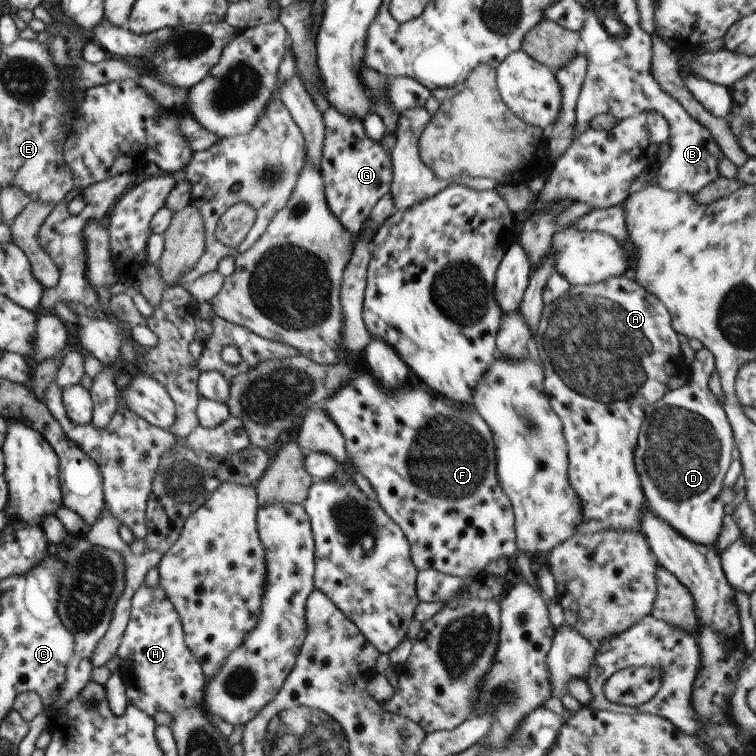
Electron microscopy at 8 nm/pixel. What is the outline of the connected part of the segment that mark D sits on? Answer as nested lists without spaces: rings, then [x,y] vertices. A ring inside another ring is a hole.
[[[708,348],[695,352],[693,362],[687,368],[688,380],[684,386],[667,393],[652,406],[645,407],[644,424],[640,427],[634,462],[640,477],[647,507],[674,528],[686,540],[707,547],[714,547],[725,516],[720,492],[724,477],[732,462],[734,434],[721,402],[709,388],[710,376],[716,371],[715,358]]]

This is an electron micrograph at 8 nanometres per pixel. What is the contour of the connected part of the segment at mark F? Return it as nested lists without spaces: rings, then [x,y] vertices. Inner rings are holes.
[[[362,368],[362,374],[350,379],[332,398],[324,402],[324,410],[330,416],[330,420],[336,422],[340,428],[344,440],[346,440],[346,452],[348,460],[352,460],[356,471],[360,472],[372,485],[376,498],[384,512],[402,529],[408,542],[410,543],[410,556],[418,571],[434,569],[444,574],[467,578],[468,576],[482,575],[484,568],[490,562],[496,562],[500,558],[507,558],[515,561],[520,551],[516,544],[515,516],[510,498],[498,484],[498,474],[496,466],[496,449],[491,428],[484,422],[472,406],[459,406],[449,401],[446,397],[434,394],[430,388],[428,392],[424,388],[418,388],[418,384],[408,385],[396,391],[386,391],[379,385],[370,372]]]

